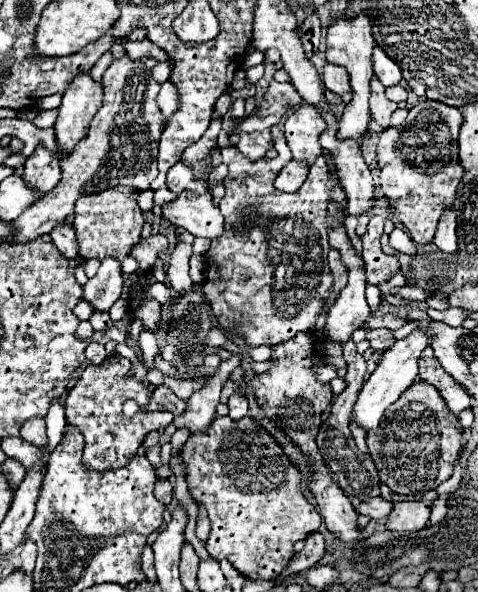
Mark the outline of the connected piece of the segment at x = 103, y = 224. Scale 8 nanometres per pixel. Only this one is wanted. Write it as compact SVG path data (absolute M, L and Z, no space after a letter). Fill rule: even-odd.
M113 187L109 191L99 191L97 195L83 195L75 203L73 217L79 255L83 259L99 259L99 261L105 257L123 259L125 255L129 255L131 247L141 239L144 219L137 205L133 187Z

